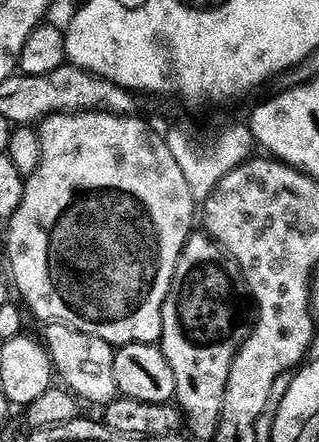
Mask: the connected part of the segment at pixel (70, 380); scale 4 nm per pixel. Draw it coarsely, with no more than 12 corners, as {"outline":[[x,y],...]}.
{"outline":[[65,324],[42,335],[59,383],[81,401],[118,399],[117,349]]}

